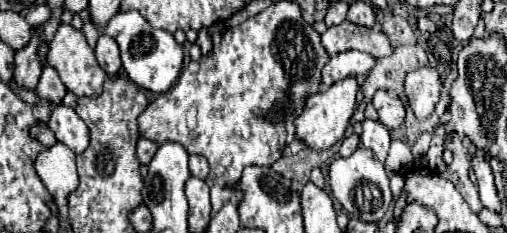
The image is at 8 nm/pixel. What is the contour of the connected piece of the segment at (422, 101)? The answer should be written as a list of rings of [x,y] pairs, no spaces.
[[[430,66],[418,68],[406,76],[404,92],[408,98],[408,104],[418,120],[428,118],[434,112],[434,106],[440,96],[440,78],[438,72]]]

